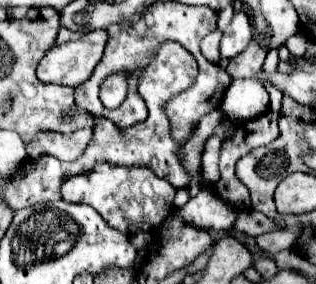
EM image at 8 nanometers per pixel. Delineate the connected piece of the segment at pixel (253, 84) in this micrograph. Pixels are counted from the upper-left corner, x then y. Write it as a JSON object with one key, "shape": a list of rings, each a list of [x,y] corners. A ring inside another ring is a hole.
{"shape":[[[256,78],[232,80],[220,108],[232,124],[240,124],[260,116],[260,112],[268,112],[270,96],[264,84]]]}

